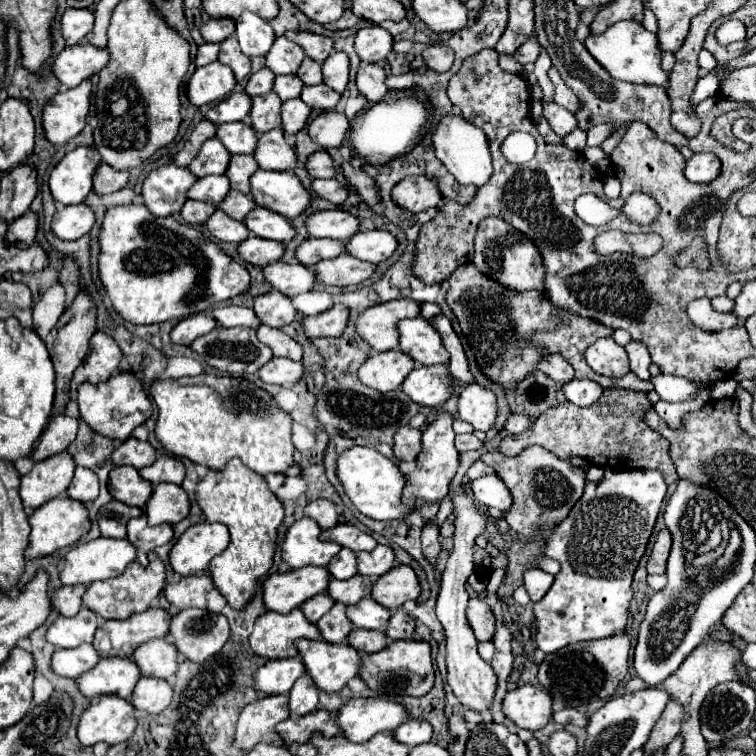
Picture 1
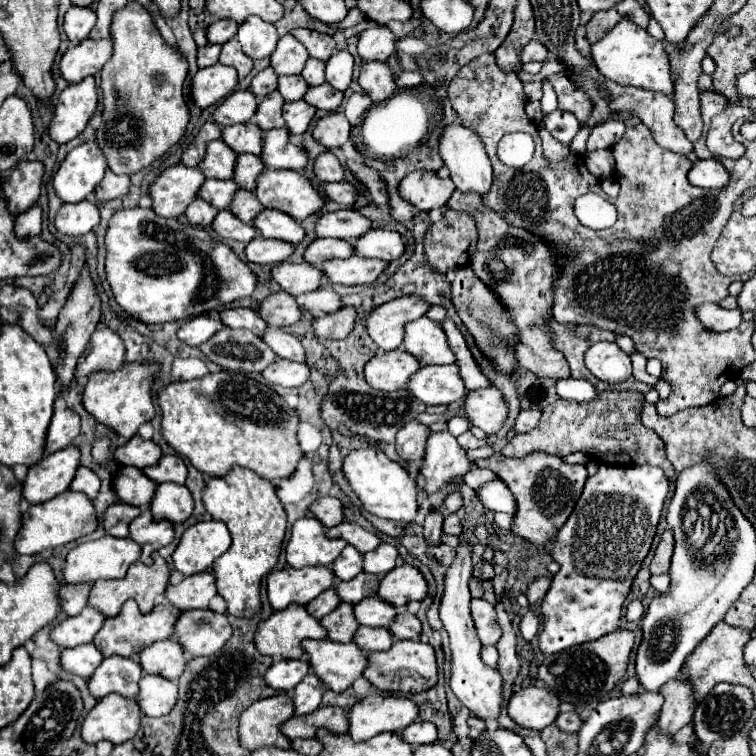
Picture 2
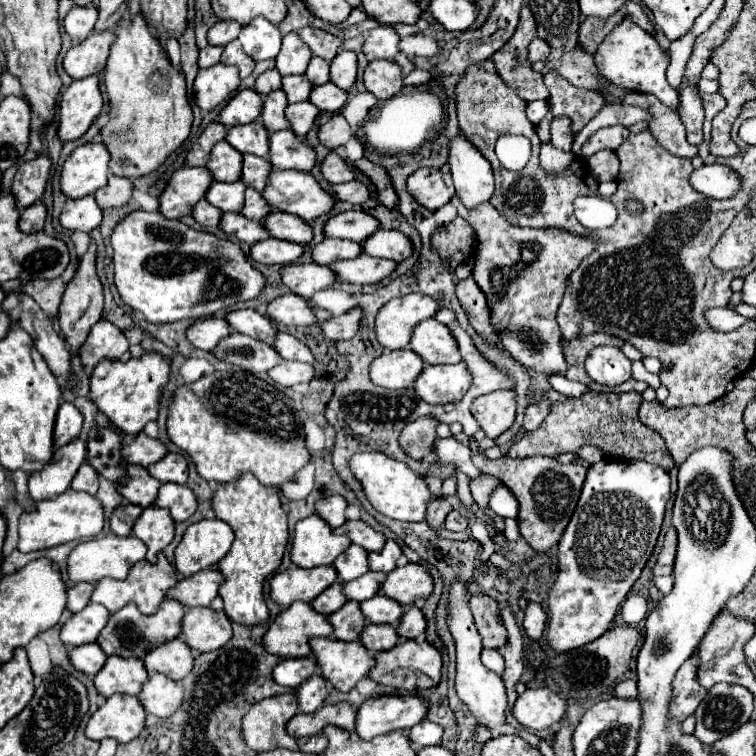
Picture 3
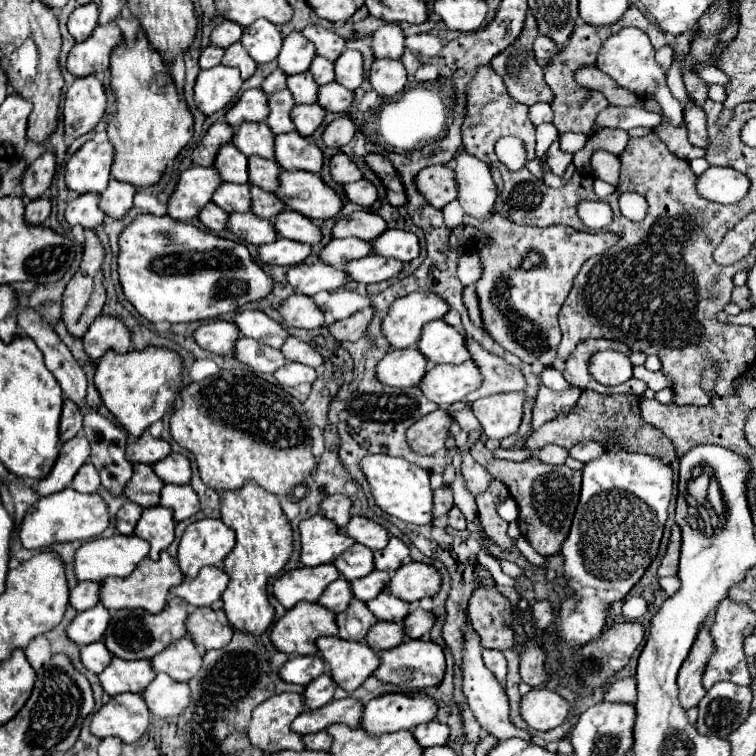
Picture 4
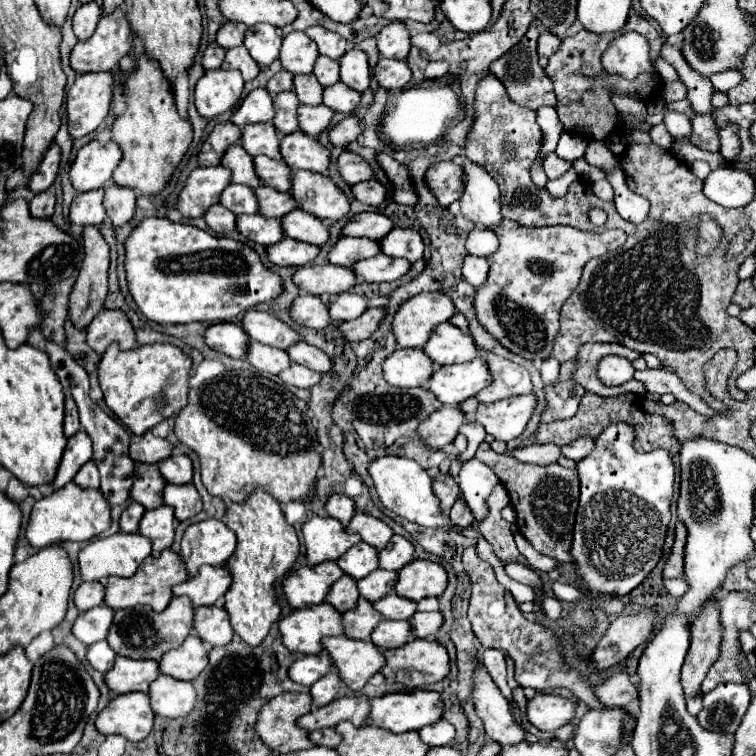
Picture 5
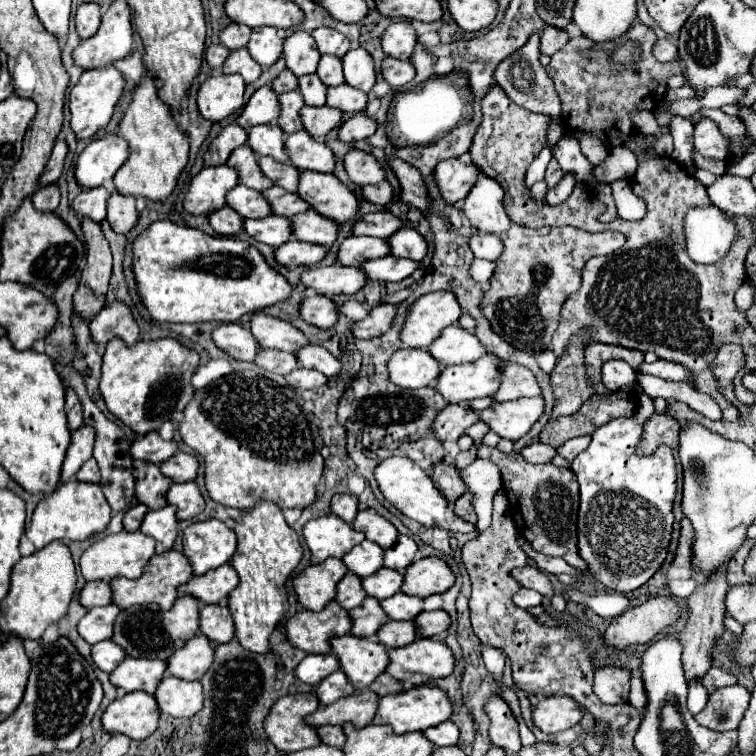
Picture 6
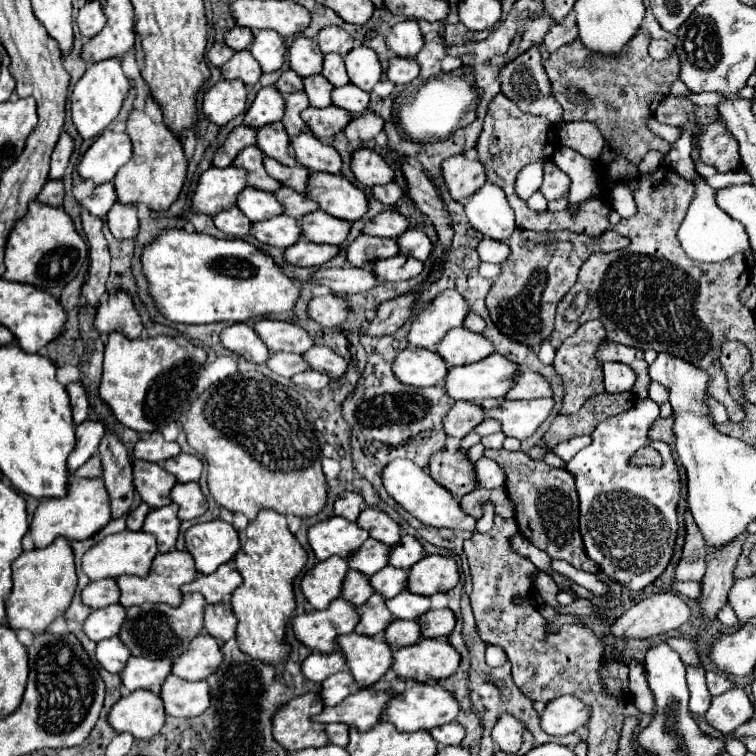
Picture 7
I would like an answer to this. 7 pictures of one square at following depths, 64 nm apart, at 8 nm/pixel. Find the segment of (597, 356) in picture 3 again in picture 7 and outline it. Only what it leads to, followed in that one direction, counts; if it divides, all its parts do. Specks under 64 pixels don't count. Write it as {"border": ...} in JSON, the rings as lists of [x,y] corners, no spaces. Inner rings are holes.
{"border":[[[606,362],[602,368],[604,368],[604,386],[606,392],[610,394],[628,392],[636,382],[634,370],[622,362]]]}

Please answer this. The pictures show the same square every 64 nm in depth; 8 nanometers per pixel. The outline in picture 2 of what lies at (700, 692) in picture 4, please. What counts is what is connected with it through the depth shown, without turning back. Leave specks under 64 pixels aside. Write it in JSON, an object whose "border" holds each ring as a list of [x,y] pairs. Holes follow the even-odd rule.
{"border":[[[678,678],[676,682],[670,680],[662,688],[662,694],[664,694],[666,702],[664,702],[662,712],[660,712],[660,718],[656,722],[656,726],[658,726],[658,730],[662,734],[674,736],[694,716],[692,688],[688,684],[684,684],[684,682],[686,680],[682,680],[682,678]]]}

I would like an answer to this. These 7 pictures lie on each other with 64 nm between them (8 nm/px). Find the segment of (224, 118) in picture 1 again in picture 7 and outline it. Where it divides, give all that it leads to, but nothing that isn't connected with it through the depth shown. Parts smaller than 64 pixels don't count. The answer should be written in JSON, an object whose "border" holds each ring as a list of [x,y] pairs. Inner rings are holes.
{"border":[[[264,86],[256,94],[254,102],[244,114],[244,124],[250,128],[260,128],[282,120],[284,116],[284,98],[274,86]]]}

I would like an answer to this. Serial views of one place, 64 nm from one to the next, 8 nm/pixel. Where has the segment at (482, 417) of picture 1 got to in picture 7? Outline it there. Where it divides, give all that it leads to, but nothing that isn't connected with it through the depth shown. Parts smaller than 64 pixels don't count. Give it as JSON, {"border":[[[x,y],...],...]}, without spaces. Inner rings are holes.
{"border":[[[552,398],[538,400],[502,400],[500,406],[484,410],[486,418],[494,418],[502,424],[506,436],[524,440],[536,432],[536,428],[548,418],[554,402]]]}

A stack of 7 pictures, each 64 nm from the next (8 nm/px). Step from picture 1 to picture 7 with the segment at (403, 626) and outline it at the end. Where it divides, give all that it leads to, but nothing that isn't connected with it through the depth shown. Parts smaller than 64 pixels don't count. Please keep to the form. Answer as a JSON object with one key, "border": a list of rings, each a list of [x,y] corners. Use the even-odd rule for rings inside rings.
{"border":[[[450,608],[428,610],[418,618],[418,624],[424,638],[438,638],[438,636],[448,636],[454,630],[456,618]]]}

